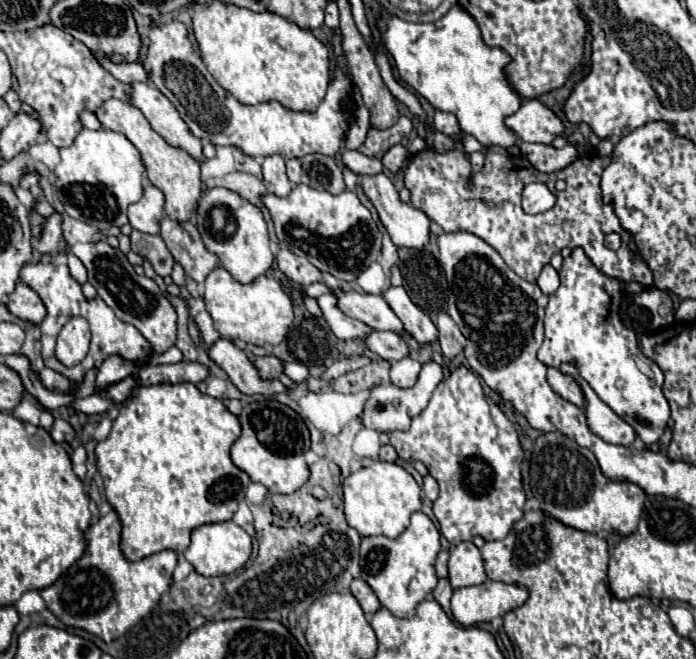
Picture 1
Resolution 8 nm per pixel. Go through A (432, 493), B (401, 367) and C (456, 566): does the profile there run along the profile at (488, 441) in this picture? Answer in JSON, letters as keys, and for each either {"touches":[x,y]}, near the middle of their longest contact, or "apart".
{"A":{"touches":[437,485]},"B":"apart","C":{"touches":[461,542]}}

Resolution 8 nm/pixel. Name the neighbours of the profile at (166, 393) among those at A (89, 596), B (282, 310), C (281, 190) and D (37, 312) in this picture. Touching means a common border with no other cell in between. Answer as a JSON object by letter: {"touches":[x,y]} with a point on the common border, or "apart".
{"A":{"touches":[122,549]},"B":"apart","C":"apart","D":"apart"}

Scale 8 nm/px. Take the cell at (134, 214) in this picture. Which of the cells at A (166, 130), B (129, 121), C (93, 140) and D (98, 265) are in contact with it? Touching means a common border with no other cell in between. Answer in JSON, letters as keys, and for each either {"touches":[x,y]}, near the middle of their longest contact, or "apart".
{"A":"apart","B":{"touches":[160,190]},"C":{"touches":[136,201]},"D":"apart"}

